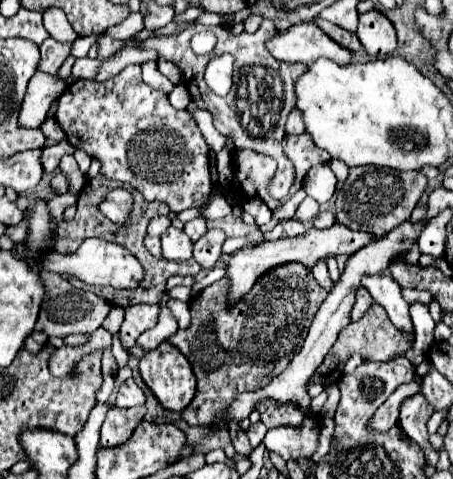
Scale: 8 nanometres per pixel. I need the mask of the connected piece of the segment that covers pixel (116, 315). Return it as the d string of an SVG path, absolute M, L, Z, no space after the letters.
M111 307L111 313L107 315L103 327L105 327L113 337L119 337L121 321L123 321L123 309L121 309L121 307Z

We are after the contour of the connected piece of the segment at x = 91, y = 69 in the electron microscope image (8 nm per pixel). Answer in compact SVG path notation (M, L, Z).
M83 57L83 59L77 59L77 61L73 63L71 75L73 75L73 77L81 77L81 79L91 79L91 77L97 75L97 69L99 69L99 67L101 67L101 61Z

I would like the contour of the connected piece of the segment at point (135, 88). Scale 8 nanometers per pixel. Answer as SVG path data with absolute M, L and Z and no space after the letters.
M129 65L119 75L105 83L77 81L67 87L59 97L59 107L55 121L67 133L67 141L75 149L87 151L91 157L101 159L101 173L109 179L121 183L131 183L137 191L143 193L147 201L161 201L169 205L173 213L183 209L199 209L209 201L211 195L211 177L209 177L209 147L191 117L189 111L179 111L171 107L167 95L155 91L141 79L141 67Z

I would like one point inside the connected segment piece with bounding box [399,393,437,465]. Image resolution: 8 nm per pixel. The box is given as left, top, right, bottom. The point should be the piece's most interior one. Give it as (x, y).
(415, 412)

